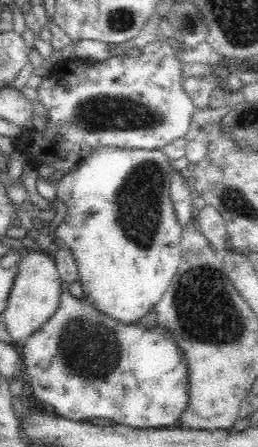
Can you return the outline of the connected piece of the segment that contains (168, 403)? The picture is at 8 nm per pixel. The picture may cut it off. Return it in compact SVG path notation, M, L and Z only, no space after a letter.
M64 287L62 296L60 296L60 306L56 310L55 316L52 316L52 319L48 320L48 323L40 327L37 332L34 332L27 339L23 349L23 364L26 365L26 373L24 374L25 383L31 388L33 396L36 396L38 400L41 400L45 404L52 406L52 410L63 418L80 422L89 422L90 419L106 418L113 420L117 425L127 425L133 428L175 428L178 427L180 416L188 405L188 375L186 375L185 357L169 332L158 326L144 329L139 324L134 324L134 326L121 324L97 312L88 298L84 297L84 300L76 300L68 292L66 287Z

